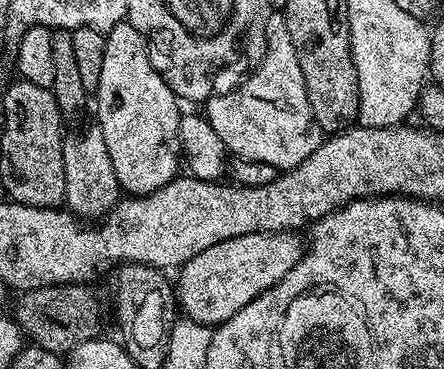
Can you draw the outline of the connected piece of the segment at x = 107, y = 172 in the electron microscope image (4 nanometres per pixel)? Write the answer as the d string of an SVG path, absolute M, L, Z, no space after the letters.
M91 126L84 132L75 132L66 137L63 142L63 157L65 158L65 204L70 211L80 218L102 218L110 212L111 207L121 198L121 189L117 182L117 174L113 170L113 161L109 158L109 150L105 150L105 138L97 126Z

